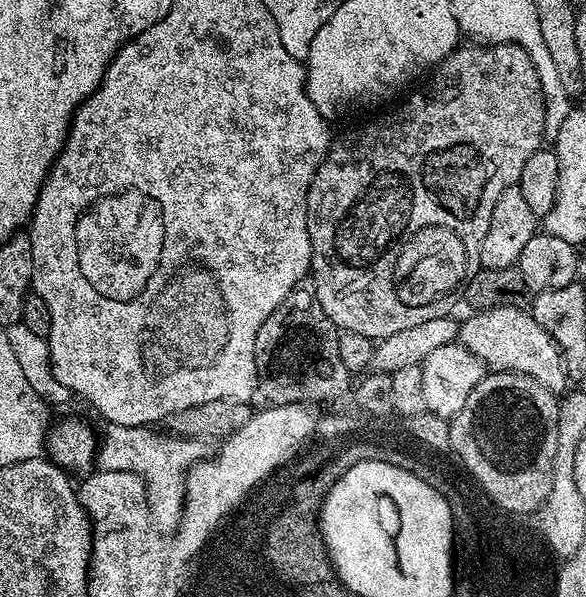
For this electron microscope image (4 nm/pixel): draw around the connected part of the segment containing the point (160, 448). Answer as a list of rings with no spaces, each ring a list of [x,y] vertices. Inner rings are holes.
[[[134,425],[126,428],[125,461],[123,467],[132,473],[138,473],[145,481],[145,497],[149,500],[149,514],[153,523],[162,531],[172,531],[181,521],[183,508],[183,474],[206,456],[200,440],[170,435],[168,432],[152,433],[152,428]]]

